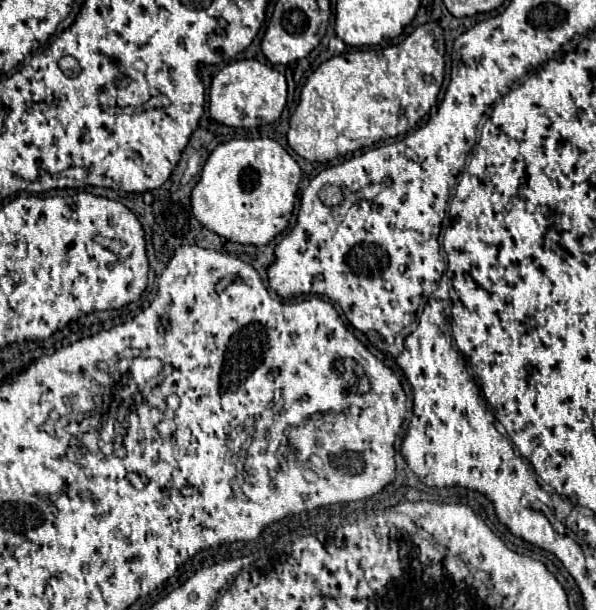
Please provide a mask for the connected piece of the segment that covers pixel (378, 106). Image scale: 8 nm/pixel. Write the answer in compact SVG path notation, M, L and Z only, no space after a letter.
M435 22L421 24L403 42L381 50L381 58L373 50L353 50L323 62L301 90L299 104L291 116L287 142L309 162L329 162L349 152L373 146L385 138L405 134L413 128L437 102L437 94L445 80L445 40L443 30Z

